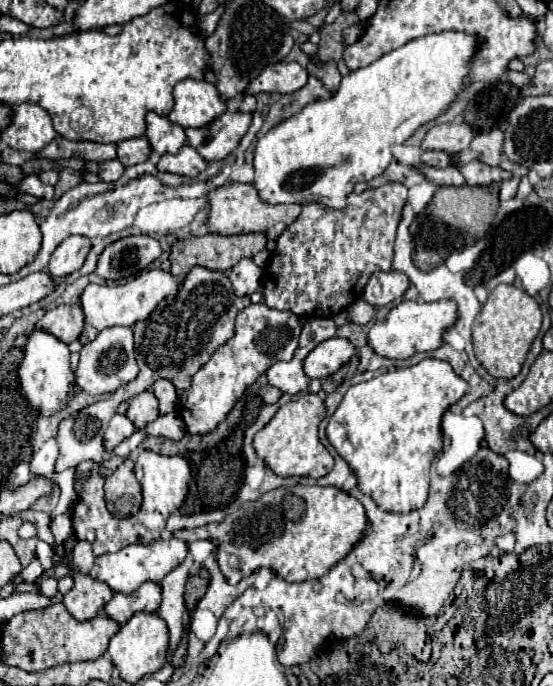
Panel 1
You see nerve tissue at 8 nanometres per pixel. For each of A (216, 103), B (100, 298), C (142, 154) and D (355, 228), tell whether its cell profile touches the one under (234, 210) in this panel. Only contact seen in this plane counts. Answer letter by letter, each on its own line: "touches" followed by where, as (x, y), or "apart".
A: apart
B: apart
C: apart
D: touches (290, 223)

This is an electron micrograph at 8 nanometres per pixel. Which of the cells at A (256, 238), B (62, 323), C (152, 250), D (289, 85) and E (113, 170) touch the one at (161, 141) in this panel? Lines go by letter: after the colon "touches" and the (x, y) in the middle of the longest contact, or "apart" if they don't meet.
A: apart
B: apart
C: apart
D: apart
E: apart

